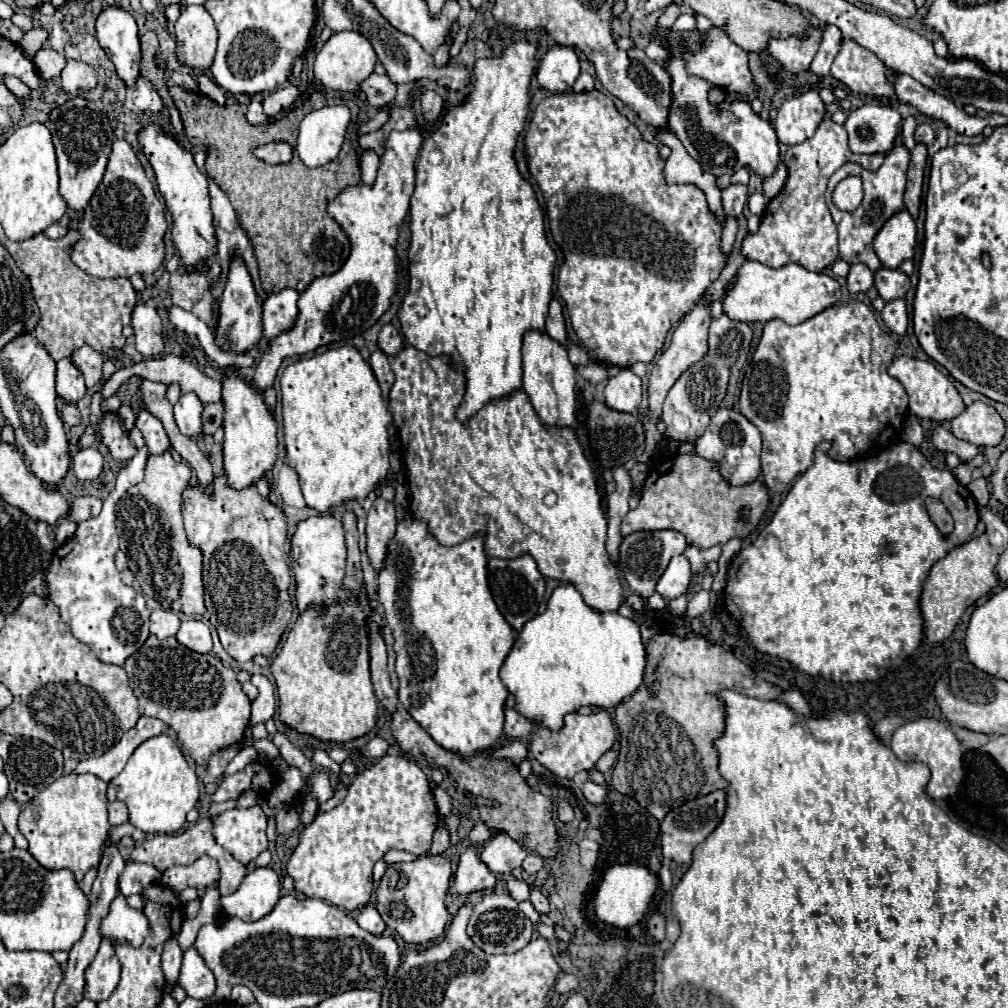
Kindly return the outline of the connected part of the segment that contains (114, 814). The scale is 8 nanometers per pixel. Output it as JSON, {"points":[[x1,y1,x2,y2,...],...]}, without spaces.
{"points":[[115,800,109,804,109,822,115,824,125,824,129,820,127,816,127,806,121,800]]}

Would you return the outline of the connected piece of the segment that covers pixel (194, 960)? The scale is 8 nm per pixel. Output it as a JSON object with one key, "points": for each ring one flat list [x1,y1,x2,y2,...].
{"points":[[189,948,183,954,183,966,177,978,177,986,187,992,187,996,197,1000,207,1000,215,992,215,976,205,966,203,958,195,948]]}

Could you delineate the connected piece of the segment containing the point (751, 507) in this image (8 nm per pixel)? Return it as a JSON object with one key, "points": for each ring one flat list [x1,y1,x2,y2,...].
{"points":[[679,452,675,458,653,468,643,484,641,500,635,510,629,510,621,524,621,534,627,536,637,530,677,530,687,538,687,544,709,548,727,544,731,538,745,538,753,532,767,510,769,494,763,482,753,480,745,486,731,486,721,474,719,466,703,460,695,452]]}

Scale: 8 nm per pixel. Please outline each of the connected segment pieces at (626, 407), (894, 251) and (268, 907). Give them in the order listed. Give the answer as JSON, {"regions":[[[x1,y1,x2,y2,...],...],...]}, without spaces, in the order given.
{"regions":[[[629,368,619,370,617,376,609,378,605,390,605,404,619,412,635,412,641,404,641,378,635,376]],[[907,210,891,216,875,236,875,252,885,268,899,268,915,256,917,226]],[[253,868,241,886,221,896,219,906,225,914,241,920,259,920,273,910,281,896,281,880,271,868]]]}

